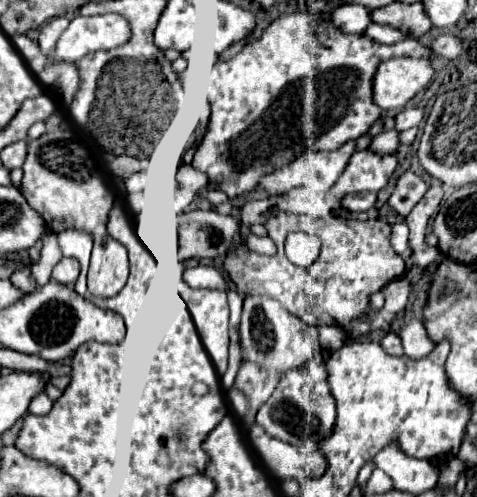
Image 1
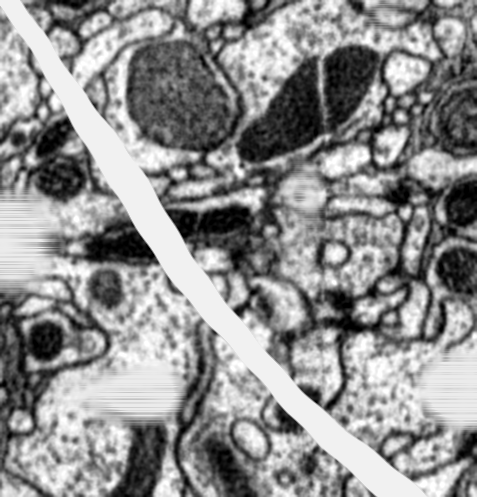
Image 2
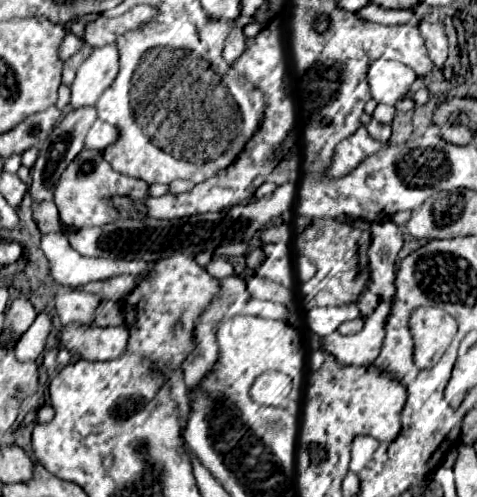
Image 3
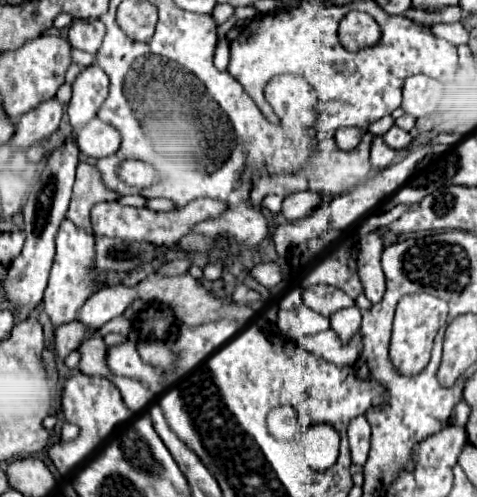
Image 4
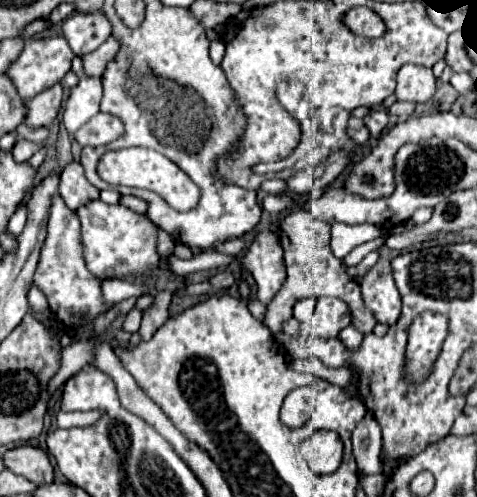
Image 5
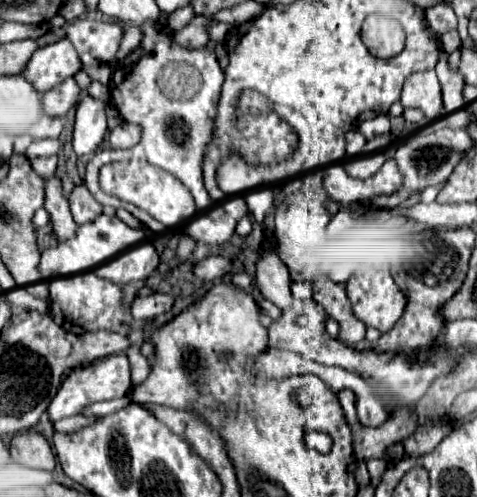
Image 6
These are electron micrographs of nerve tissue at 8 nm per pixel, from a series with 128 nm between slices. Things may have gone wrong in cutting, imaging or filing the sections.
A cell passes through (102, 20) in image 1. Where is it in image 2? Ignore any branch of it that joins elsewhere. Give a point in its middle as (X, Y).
(101, 51)

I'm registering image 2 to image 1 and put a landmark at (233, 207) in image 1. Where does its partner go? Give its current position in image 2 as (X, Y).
(251, 185)

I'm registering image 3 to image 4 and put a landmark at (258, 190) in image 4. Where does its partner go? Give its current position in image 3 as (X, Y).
(261, 176)

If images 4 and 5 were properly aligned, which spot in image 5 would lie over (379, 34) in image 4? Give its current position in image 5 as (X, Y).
(369, 22)

